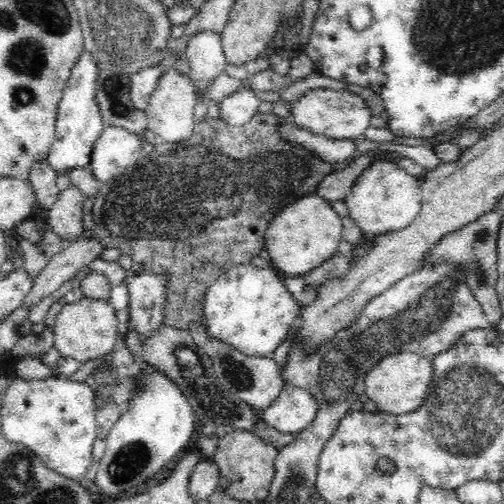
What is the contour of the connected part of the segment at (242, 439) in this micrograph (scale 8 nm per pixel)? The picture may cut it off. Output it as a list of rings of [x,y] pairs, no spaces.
[[[236,429],[232,434],[227,434],[219,439],[219,444],[213,457],[220,473],[218,487],[223,488],[226,494],[240,501],[264,501],[269,493],[269,486],[275,473],[275,460],[279,450],[270,445],[251,431]]]

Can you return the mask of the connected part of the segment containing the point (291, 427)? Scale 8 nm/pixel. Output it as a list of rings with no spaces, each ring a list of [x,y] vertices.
[[[284,385],[279,398],[259,413],[267,426],[283,434],[296,435],[306,426],[312,426],[316,412],[318,412],[318,403],[312,394],[296,386]]]

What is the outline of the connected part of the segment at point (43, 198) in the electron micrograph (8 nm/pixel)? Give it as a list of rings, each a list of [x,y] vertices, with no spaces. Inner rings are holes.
[[[38,162],[30,170],[29,181],[36,191],[36,200],[39,207],[47,211],[56,202],[59,188],[56,186],[56,174],[54,168],[46,162]]]

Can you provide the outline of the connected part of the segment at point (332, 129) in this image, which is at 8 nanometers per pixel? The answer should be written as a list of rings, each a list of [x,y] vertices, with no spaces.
[[[329,88],[306,91],[298,100],[292,102],[291,108],[291,116],[298,126],[307,128],[314,134],[337,139],[358,138],[370,126],[370,118],[374,116],[360,95],[348,90],[336,91]]]

